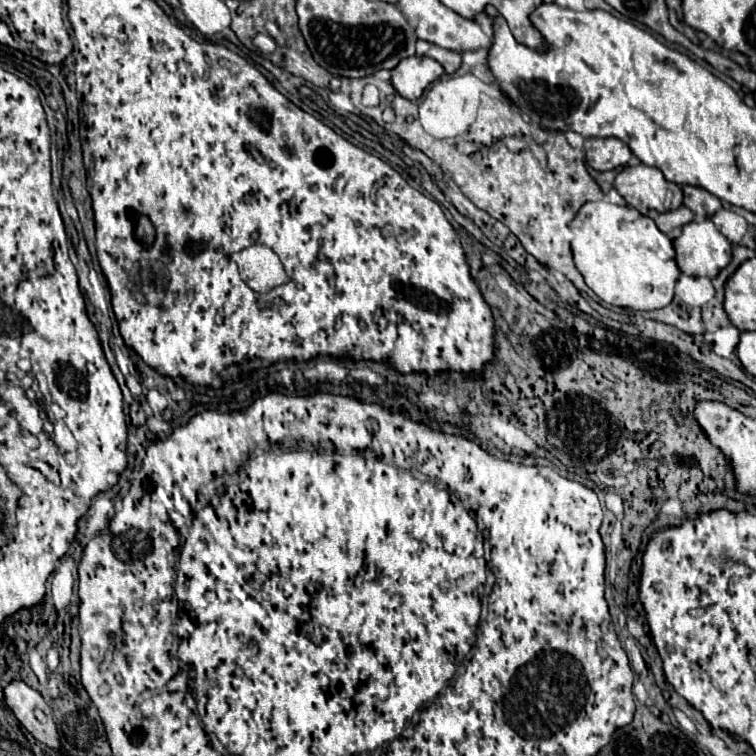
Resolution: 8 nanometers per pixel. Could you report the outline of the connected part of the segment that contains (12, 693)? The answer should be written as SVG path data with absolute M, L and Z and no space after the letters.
M11 682L5 688L5 700L17 720L27 728L27 732L33 734L35 740L63 752L51 708L37 690L29 688L25 682Z

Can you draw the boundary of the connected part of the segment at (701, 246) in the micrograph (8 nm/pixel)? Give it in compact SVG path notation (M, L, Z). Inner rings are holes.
M707 218L703 222L689 222L687 226L683 226L681 236L677 236L673 240L673 248L675 248L675 262L679 266L679 270L687 276L707 276L707 278L715 278L719 274L719 270L723 270L729 262L731 262L731 242L715 228L715 224Z

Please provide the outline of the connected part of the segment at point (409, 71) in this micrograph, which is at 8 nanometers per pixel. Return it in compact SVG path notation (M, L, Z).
M427 56L403 58L399 66L391 70L393 88L407 100L417 100L423 90L443 74L443 66Z

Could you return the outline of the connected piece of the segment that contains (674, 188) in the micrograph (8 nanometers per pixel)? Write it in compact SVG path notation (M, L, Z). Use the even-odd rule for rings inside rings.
M645 164L625 166L615 178L615 188L629 206L643 214L647 210L669 212L683 204L681 186L667 182L659 168Z

